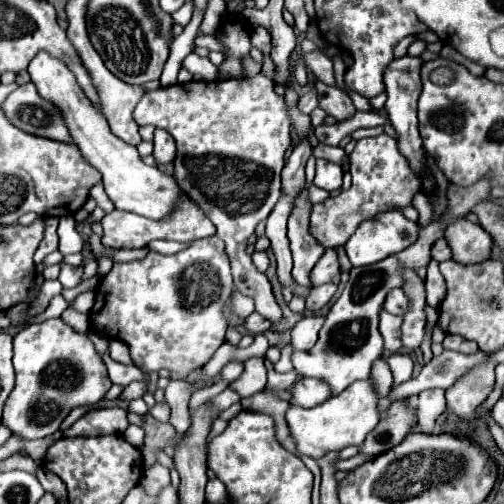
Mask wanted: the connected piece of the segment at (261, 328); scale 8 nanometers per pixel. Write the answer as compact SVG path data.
M258 312L250 314L246 320L244 320L244 328L250 332L250 334L262 334L270 328L270 320L266 320L264 316L260 316Z

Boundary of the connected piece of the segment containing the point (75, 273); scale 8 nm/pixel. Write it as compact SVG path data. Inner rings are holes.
M60 262L60 276L58 280L62 282L64 288L74 288L82 280L82 266L70 266L66 262Z

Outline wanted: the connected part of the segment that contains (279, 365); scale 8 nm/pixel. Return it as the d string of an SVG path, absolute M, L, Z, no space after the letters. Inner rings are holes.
M287 344L281 349L280 360L274 364L274 370L276 370L276 372L290 372L290 370L292 370L292 360L290 360L290 356L292 356L292 345Z

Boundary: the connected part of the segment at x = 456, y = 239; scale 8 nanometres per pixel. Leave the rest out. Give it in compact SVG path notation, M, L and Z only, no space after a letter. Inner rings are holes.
M466 218L456 220L446 230L446 240L452 248L454 260L460 264L478 264L490 258L492 252L492 236L482 230L478 224L468 222Z

